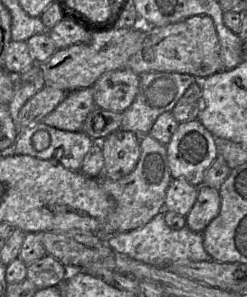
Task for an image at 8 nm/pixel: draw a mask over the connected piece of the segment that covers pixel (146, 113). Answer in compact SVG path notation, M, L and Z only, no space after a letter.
M149 72L140 75L139 90L133 103L122 112L121 130L147 135L154 122L164 112L171 112L186 90L198 79L190 74L177 72Z

